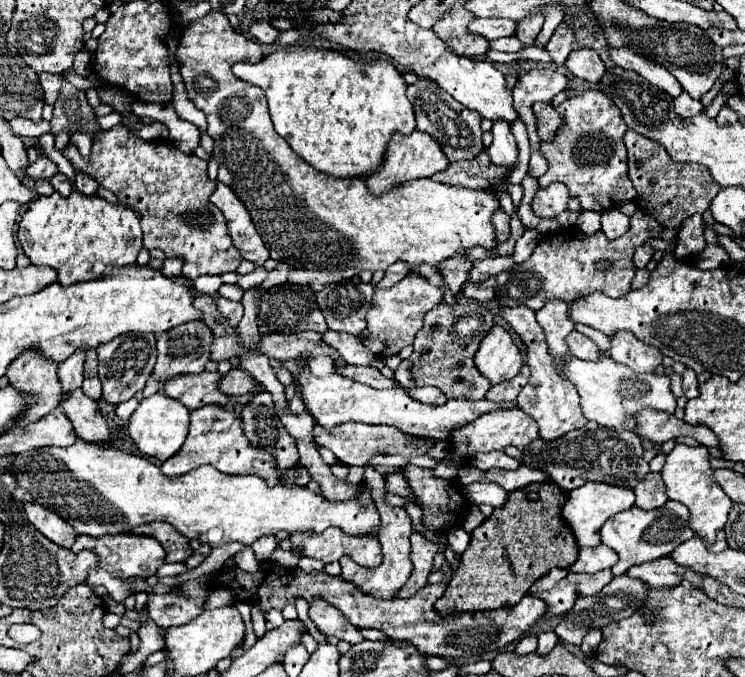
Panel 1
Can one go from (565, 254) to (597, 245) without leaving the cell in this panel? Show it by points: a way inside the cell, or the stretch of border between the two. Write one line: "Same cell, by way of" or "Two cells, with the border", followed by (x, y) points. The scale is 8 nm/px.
Same cell, by way of (580, 246)

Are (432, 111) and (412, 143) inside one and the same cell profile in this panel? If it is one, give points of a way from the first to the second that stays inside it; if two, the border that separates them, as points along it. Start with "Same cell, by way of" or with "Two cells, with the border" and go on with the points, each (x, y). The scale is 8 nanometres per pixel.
Two cells, with the border (416, 129), (431, 134), (433, 138), (436, 138), (450, 163)

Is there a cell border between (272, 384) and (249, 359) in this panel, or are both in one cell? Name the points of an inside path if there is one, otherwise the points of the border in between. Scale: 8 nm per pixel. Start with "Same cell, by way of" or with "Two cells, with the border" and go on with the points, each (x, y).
Same cell, by way of (258, 374)

